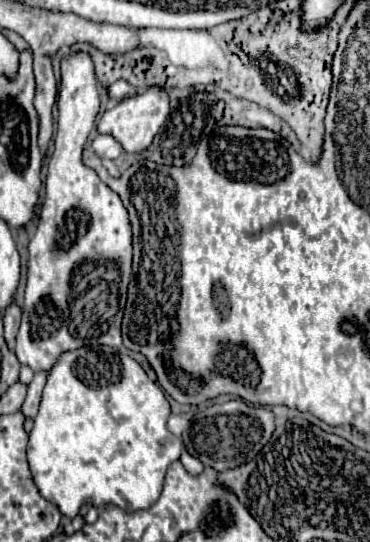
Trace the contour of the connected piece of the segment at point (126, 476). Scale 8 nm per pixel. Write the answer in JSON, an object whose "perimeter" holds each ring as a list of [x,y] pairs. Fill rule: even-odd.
{"perimeter":[[[82,346],[60,354],[48,370],[40,412],[34,418],[28,444],[28,464],[38,490],[71,519],[84,502],[94,506],[116,504],[124,510],[152,506],[162,490],[166,468],[182,454],[182,440],[166,428],[168,416],[170,404],[164,392],[130,356],[110,346]]]}

